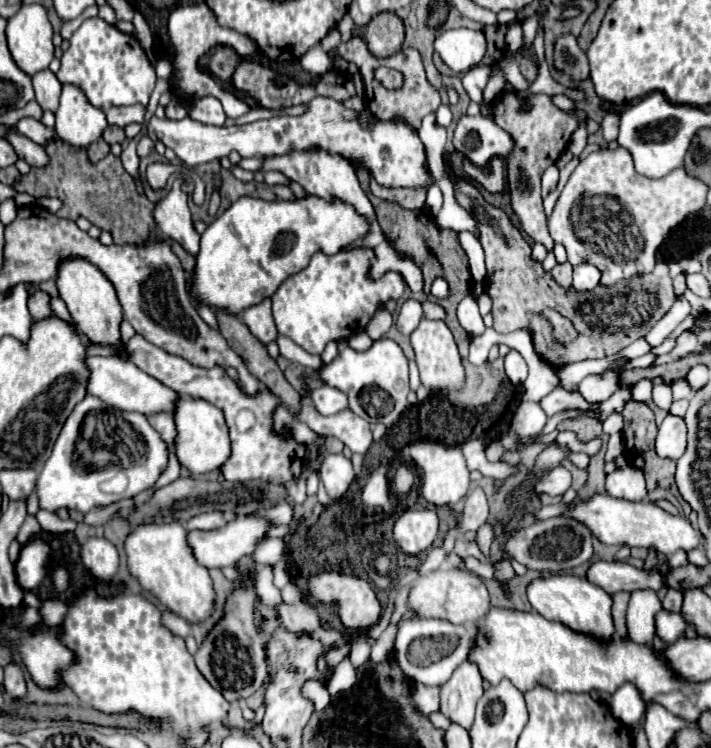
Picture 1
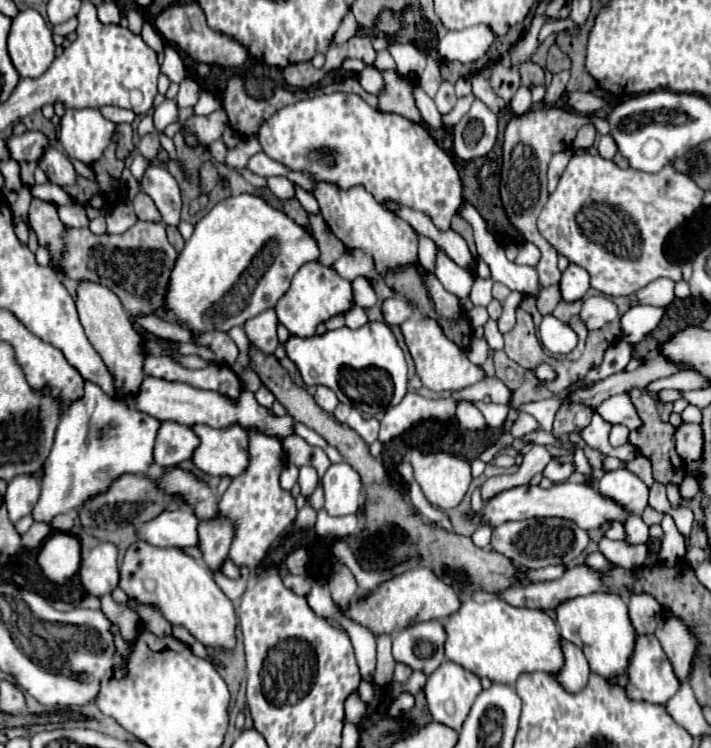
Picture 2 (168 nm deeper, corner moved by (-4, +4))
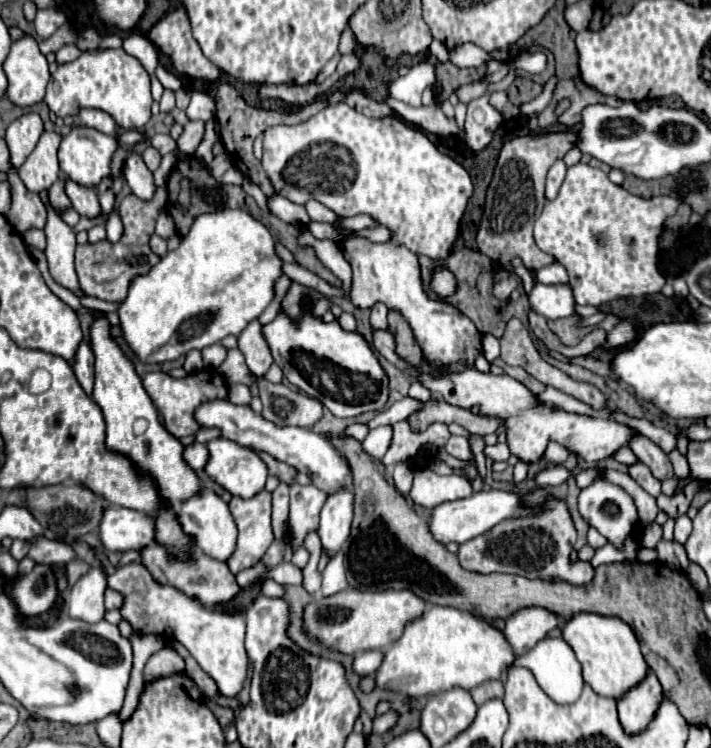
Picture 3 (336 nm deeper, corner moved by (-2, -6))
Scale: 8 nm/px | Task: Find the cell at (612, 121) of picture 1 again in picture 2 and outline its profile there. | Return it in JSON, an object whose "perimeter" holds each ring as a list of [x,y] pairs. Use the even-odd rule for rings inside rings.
{"perimeter":[[[536,108],[530,110],[522,116],[516,116],[508,122],[506,132],[504,132],[504,154],[502,154],[502,168],[500,168],[500,200],[506,210],[506,216],[510,224],[528,240],[534,242],[540,250],[540,264],[538,272],[546,278],[542,278],[542,286],[552,286],[558,284],[560,280],[560,270],[556,266],[558,254],[556,250],[540,236],[536,228],[536,218],[540,210],[544,208],[548,200],[548,190],[546,190],[546,170],[548,162],[556,152],[566,150],[564,140],[574,140],[576,130],[580,130],[584,124],[594,124],[598,134],[608,134],[608,122],[598,116],[584,116],[572,110],[562,110],[562,108]]]}

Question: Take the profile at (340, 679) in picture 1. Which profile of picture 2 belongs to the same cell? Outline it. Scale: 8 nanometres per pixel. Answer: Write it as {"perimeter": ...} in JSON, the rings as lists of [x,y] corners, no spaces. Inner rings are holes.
{"perimeter":[[[352,694],[346,700],[346,720],[352,722],[354,726],[360,726],[366,720],[366,706],[364,702],[358,698],[358,694]]]}

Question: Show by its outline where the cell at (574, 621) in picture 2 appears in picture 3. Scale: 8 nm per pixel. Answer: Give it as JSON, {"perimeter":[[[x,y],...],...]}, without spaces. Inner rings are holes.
{"perimeter":[[[578,612],[572,618],[564,620],[562,638],[568,642],[578,662],[582,664],[584,682],[600,696],[620,698],[628,688],[636,686],[648,672],[632,628],[620,618],[602,616],[594,612]]]}

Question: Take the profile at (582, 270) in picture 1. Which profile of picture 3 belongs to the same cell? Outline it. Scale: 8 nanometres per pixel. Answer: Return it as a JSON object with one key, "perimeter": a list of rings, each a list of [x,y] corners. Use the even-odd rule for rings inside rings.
{"perimeter":[[[536,284],[528,298],[532,310],[536,310],[546,318],[568,318],[574,314],[576,308],[574,294],[568,284],[556,284],[556,286]]]}

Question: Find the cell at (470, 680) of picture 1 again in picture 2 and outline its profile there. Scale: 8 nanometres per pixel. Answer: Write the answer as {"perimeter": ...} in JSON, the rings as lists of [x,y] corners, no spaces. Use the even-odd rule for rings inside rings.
{"perimeter":[[[444,662],[444,664],[440,664],[440,668],[436,668],[436,672],[432,672],[432,676],[428,676],[424,692],[426,692],[426,702],[428,702],[428,710],[430,710],[432,718],[458,732],[462,728],[476,696],[482,692],[482,686],[480,686],[480,678],[474,672],[468,672],[454,662]]]}

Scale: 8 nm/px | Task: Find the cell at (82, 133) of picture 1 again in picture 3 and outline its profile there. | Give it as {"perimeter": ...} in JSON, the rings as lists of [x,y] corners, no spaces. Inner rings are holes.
{"perimeter":[[[74,126],[70,134],[62,138],[62,144],[58,148],[60,170],[82,186],[96,186],[104,176],[110,174],[110,160],[116,148],[118,148],[118,140],[114,136],[102,134],[88,126]]]}

